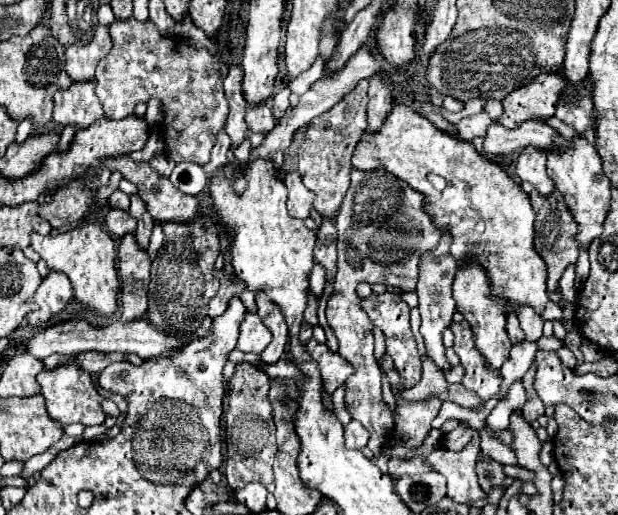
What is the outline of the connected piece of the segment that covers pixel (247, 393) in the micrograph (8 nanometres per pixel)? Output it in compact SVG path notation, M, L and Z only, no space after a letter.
M239 363L233 377L227 385L227 413L225 413L225 425L227 425L227 461L223 465L223 475L227 477L227 483L231 489L241 489L247 483L261 483L269 493L275 491L273 481L273 461L277 455L275 447L275 429L273 429L273 415L267 401L269 391L269 377L249 365Z

